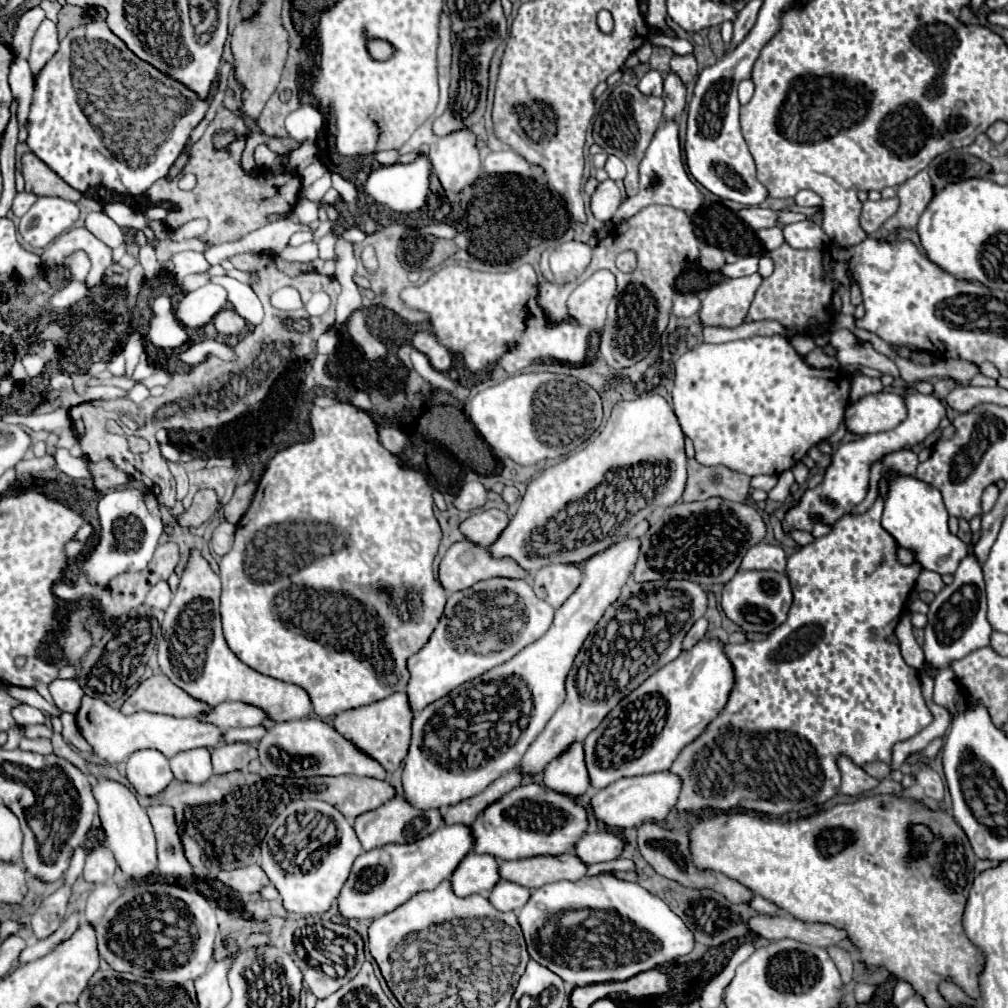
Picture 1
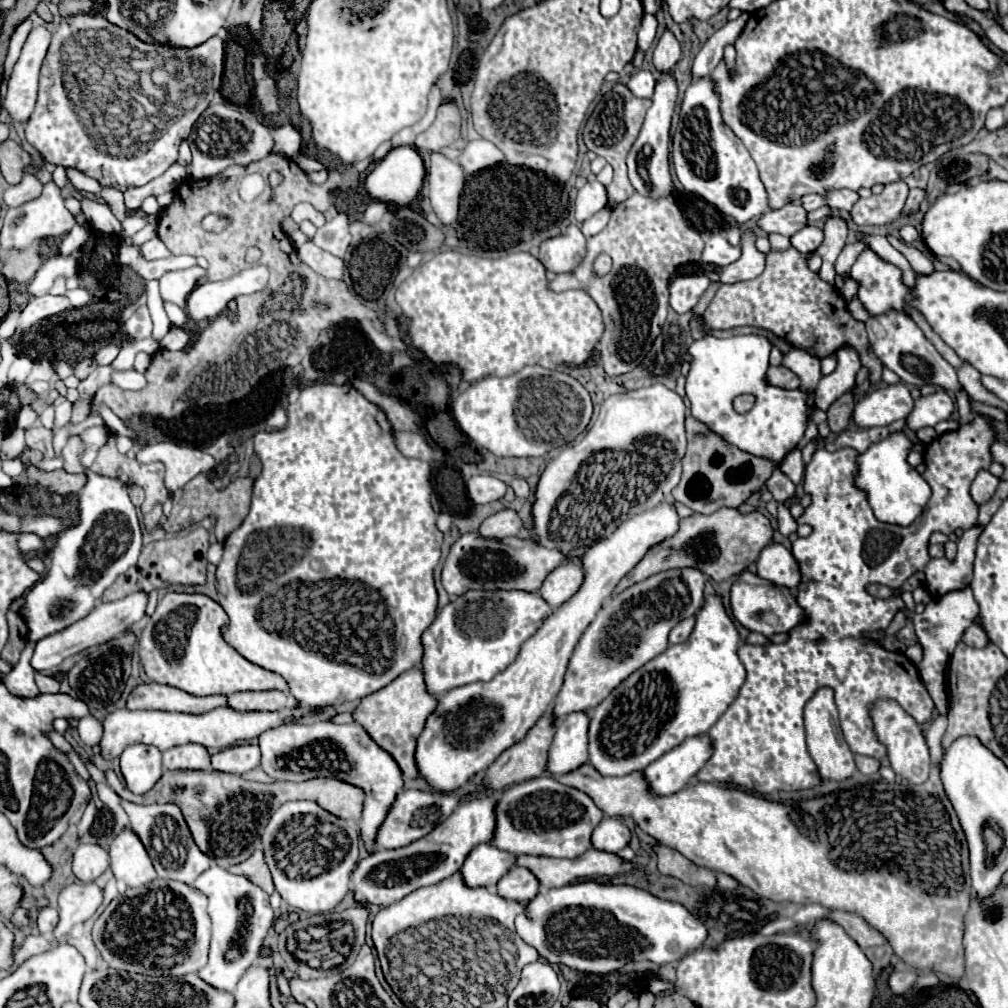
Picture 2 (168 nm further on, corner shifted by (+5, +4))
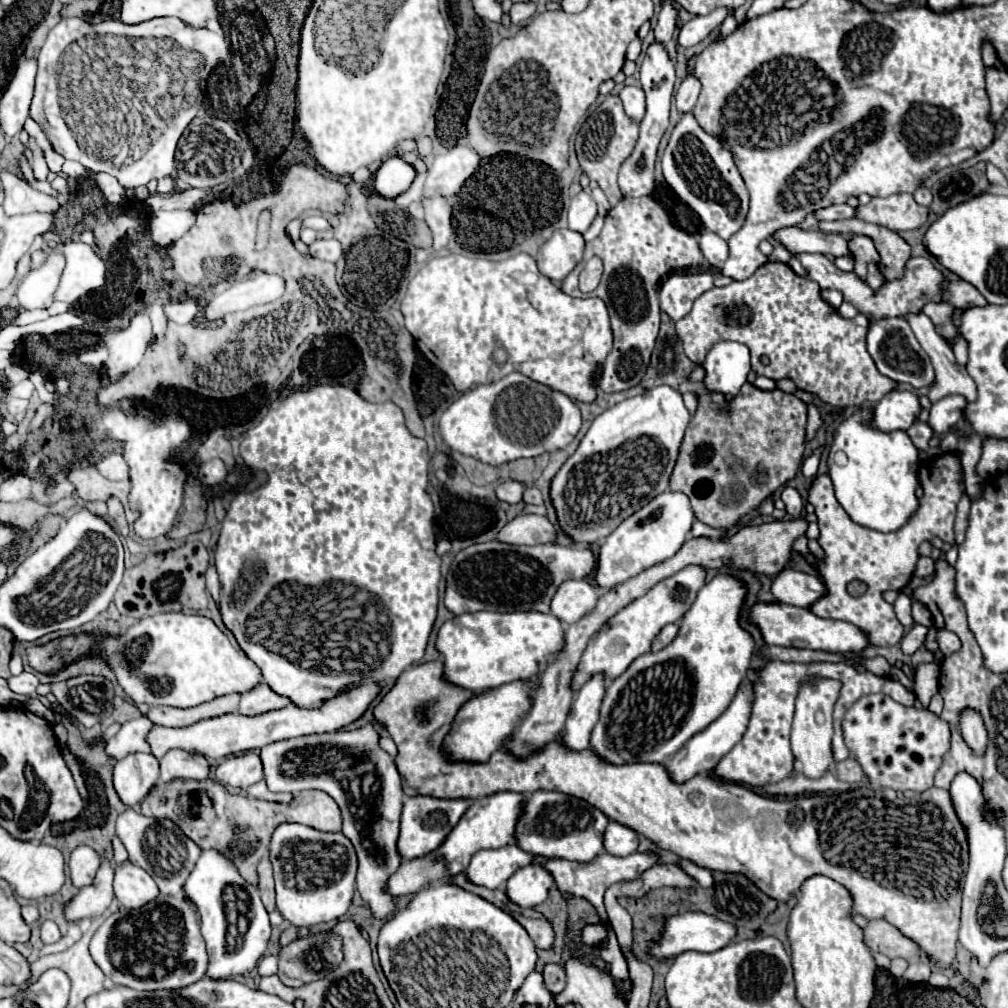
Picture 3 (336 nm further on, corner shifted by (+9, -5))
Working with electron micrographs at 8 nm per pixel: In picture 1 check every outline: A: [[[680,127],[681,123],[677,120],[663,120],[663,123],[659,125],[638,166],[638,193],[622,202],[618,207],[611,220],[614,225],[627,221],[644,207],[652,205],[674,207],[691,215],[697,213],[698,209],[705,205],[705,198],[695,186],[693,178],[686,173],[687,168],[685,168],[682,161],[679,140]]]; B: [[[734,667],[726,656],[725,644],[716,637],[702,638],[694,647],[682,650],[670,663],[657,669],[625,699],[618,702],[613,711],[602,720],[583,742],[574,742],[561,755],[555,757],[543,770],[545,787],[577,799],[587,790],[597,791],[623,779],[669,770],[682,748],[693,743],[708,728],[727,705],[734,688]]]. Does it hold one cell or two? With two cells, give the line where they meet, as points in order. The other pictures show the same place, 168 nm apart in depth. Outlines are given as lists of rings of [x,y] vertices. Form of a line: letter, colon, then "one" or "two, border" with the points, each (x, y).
A: one
B: two, border (583, 742), (584, 760), (589, 776), (590, 788)

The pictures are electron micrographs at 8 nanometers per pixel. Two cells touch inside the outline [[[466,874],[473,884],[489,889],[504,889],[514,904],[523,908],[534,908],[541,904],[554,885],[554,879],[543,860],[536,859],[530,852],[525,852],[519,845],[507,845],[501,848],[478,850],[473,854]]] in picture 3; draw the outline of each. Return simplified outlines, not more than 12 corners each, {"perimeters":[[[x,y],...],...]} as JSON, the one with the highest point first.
{"perimeters":[[[519,845],[478,850],[466,874],[473,884],[504,889],[536,857]],[[543,860],[519,868],[504,886],[514,904],[534,908],[554,885]]]}

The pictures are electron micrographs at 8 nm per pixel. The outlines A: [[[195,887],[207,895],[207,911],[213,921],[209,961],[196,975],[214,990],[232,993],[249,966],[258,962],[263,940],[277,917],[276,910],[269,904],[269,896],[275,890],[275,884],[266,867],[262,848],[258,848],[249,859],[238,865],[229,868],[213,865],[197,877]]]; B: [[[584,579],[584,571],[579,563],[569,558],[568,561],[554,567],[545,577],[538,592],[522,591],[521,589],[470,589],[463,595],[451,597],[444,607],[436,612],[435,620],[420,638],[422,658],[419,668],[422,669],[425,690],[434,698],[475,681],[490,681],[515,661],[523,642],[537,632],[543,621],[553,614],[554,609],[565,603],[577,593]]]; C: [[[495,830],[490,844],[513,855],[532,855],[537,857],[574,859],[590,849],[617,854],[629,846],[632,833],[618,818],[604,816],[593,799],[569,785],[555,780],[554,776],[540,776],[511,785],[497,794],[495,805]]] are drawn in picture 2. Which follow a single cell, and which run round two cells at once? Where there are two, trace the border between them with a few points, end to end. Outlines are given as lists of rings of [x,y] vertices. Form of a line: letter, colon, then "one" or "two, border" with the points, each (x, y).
A: two, border (226, 868), (228, 872), (241, 874), (269, 894)
B: two, border (538, 591), (538, 594), (553, 610)
C: two, border (604, 816), (592, 829), (590, 835), (592, 846)

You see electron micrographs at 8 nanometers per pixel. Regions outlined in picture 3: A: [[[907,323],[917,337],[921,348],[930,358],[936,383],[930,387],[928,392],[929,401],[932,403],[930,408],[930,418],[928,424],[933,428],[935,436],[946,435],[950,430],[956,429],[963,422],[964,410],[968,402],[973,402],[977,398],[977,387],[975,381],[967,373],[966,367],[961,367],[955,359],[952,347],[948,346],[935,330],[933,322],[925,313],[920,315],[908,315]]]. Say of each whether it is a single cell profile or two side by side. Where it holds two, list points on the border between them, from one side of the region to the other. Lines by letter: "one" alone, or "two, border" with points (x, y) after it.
A: two, border (968, 401), (960, 393), (950, 393), (932, 404)

